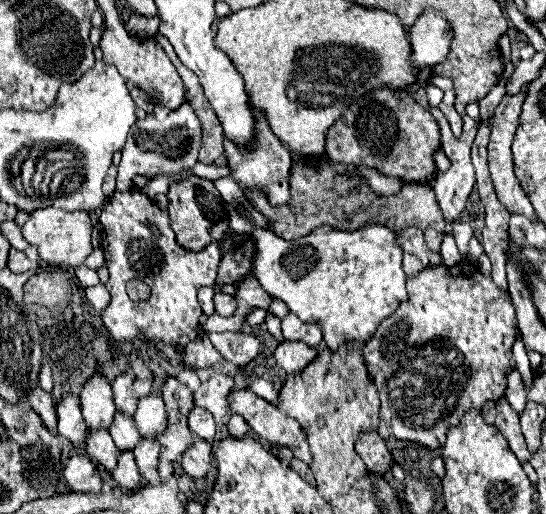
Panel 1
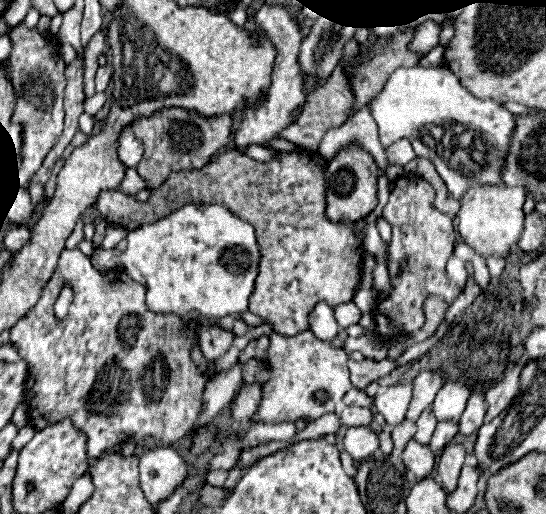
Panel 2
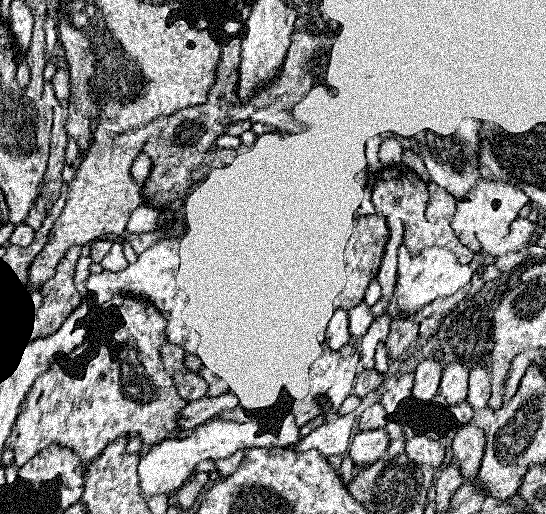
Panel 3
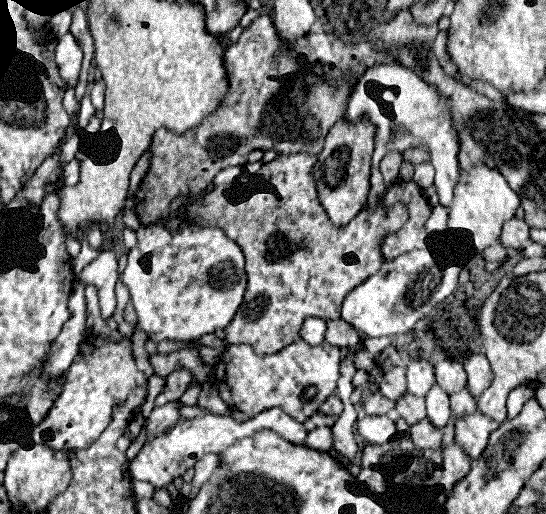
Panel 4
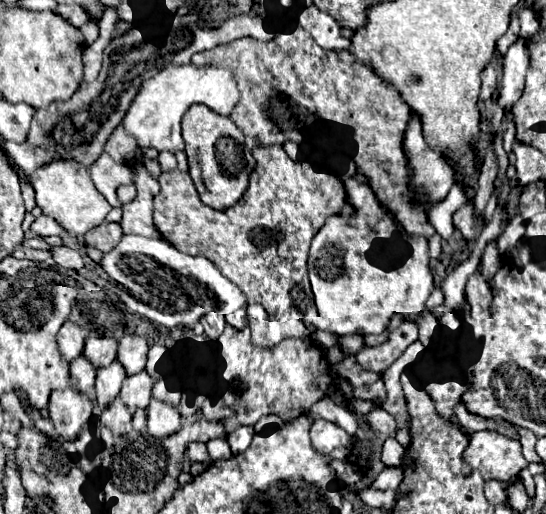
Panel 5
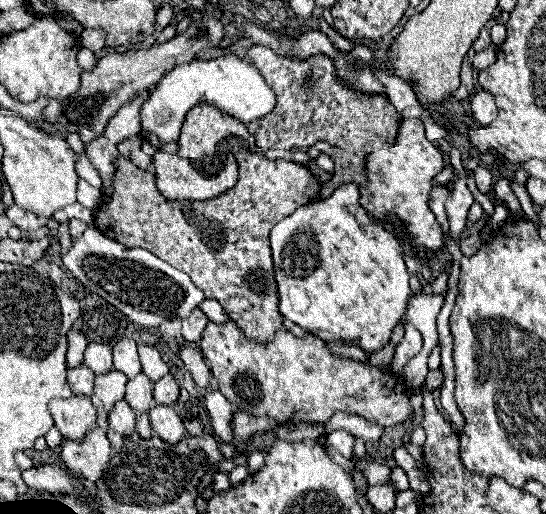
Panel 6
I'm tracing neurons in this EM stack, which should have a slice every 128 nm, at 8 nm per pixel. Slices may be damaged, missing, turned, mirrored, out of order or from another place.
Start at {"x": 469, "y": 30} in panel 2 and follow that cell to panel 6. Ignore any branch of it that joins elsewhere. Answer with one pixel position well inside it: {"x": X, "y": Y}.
{"x": 38, "y": 62}

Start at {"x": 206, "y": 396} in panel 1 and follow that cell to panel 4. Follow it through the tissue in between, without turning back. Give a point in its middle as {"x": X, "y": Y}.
{"x": 294, "y": 381}

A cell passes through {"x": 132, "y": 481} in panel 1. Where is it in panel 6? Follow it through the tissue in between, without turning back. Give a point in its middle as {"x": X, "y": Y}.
{"x": 122, "y": 419}

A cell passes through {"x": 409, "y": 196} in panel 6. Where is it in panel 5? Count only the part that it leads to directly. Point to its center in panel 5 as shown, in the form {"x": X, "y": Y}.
{"x": 430, "y": 172}

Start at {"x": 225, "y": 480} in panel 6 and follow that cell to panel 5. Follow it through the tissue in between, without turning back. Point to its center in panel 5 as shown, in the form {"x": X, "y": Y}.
{"x": 197, "y": 450}

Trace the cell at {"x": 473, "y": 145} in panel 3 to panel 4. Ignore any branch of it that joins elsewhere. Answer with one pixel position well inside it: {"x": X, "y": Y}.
{"x": 403, "y": 109}

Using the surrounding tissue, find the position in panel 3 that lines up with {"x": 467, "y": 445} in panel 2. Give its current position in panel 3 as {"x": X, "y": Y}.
{"x": 483, "y": 433}

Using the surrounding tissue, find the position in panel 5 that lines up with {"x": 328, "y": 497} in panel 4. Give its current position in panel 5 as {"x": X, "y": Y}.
{"x": 206, "y": 500}

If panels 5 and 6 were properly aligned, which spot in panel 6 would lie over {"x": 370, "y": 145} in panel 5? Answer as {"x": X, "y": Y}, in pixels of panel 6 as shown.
{"x": 370, "y": 143}

